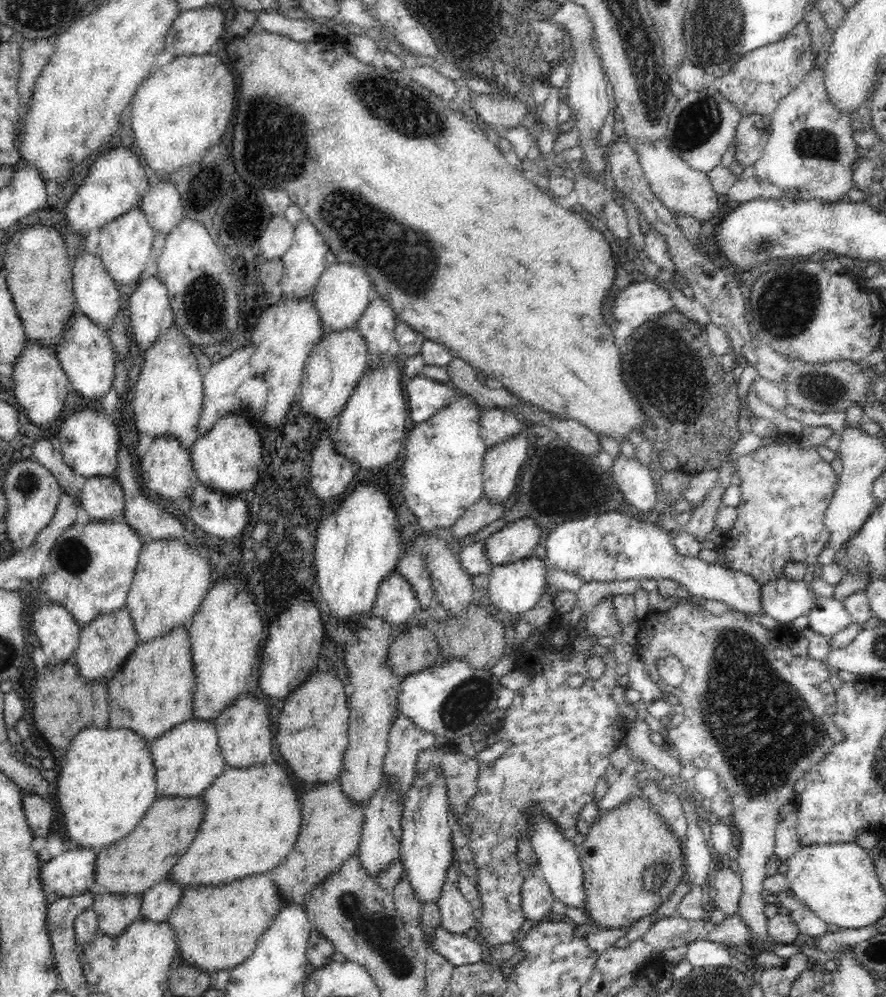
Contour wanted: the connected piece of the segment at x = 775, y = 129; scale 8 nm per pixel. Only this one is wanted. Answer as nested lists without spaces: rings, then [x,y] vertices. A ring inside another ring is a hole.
[[[812,69],[790,94],[783,96],[771,114],[771,135],[766,142],[762,156],[755,162],[755,176],[762,181],[787,190],[782,196],[786,200],[817,200],[820,202],[848,201],[847,192],[854,188],[854,162],[859,156],[857,142],[853,137],[850,114],[840,112],[827,95],[824,71]]]

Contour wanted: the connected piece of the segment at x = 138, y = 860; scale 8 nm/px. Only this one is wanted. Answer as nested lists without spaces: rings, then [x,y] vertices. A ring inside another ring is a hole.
[[[203,795],[186,800],[157,798],[126,838],[108,848],[103,848],[97,854],[93,889],[96,891],[103,889],[103,892],[112,894],[143,896],[148,888],[167,878],[171,868],[180,860],[181,855],[198,834],[204,816],[205,804],[202,800]]]

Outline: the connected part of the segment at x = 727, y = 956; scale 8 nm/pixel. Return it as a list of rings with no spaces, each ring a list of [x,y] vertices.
[[[696,940],[688,943],[683,950],[684,958],[690,962],[694,969],[730,967],[735,963],[729,947],[720,943]]]

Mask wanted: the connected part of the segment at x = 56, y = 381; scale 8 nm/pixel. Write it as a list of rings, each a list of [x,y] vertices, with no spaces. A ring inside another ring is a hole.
[[[26,340],[20,358],[16,358],[16,364],[12,366],[12,378],[15,384],[14,394],[18,404],[26,410],[26,416],[32,424],[38,428],[46,428],[52,422],[56,422],[64,410],[66,398],[68,398],[68,382],[66,373],[61,367],[56,351]]]

